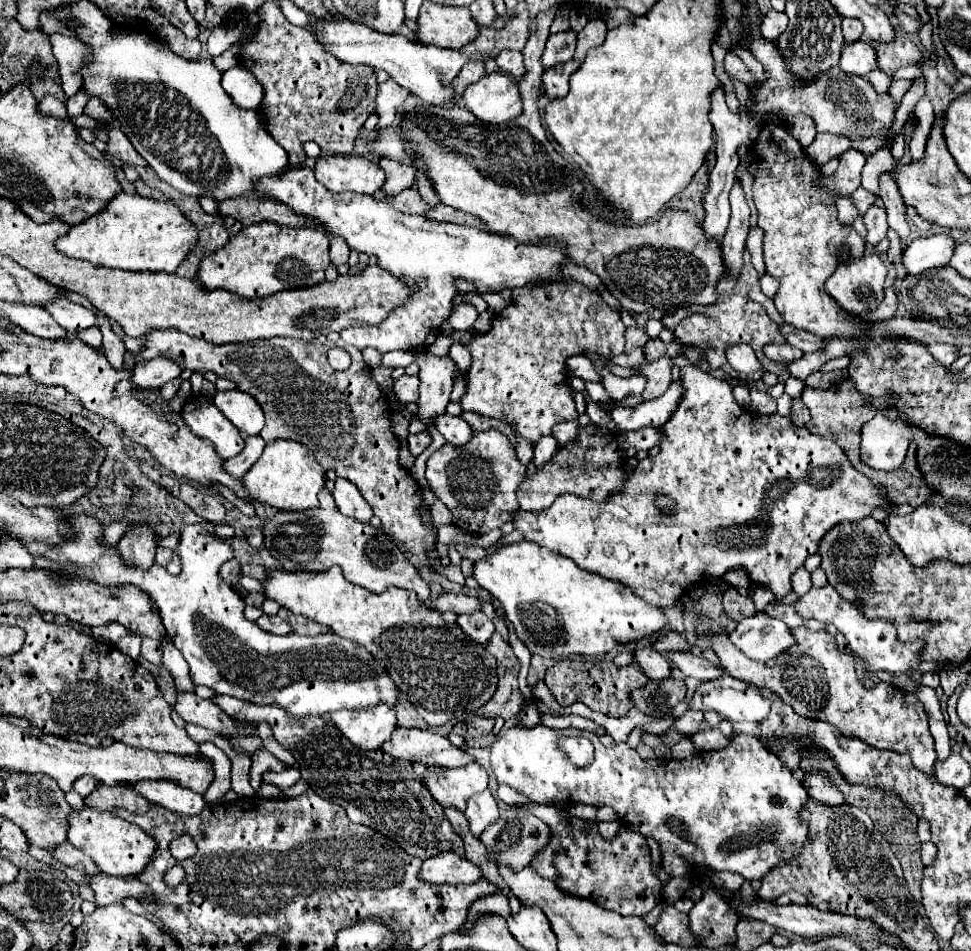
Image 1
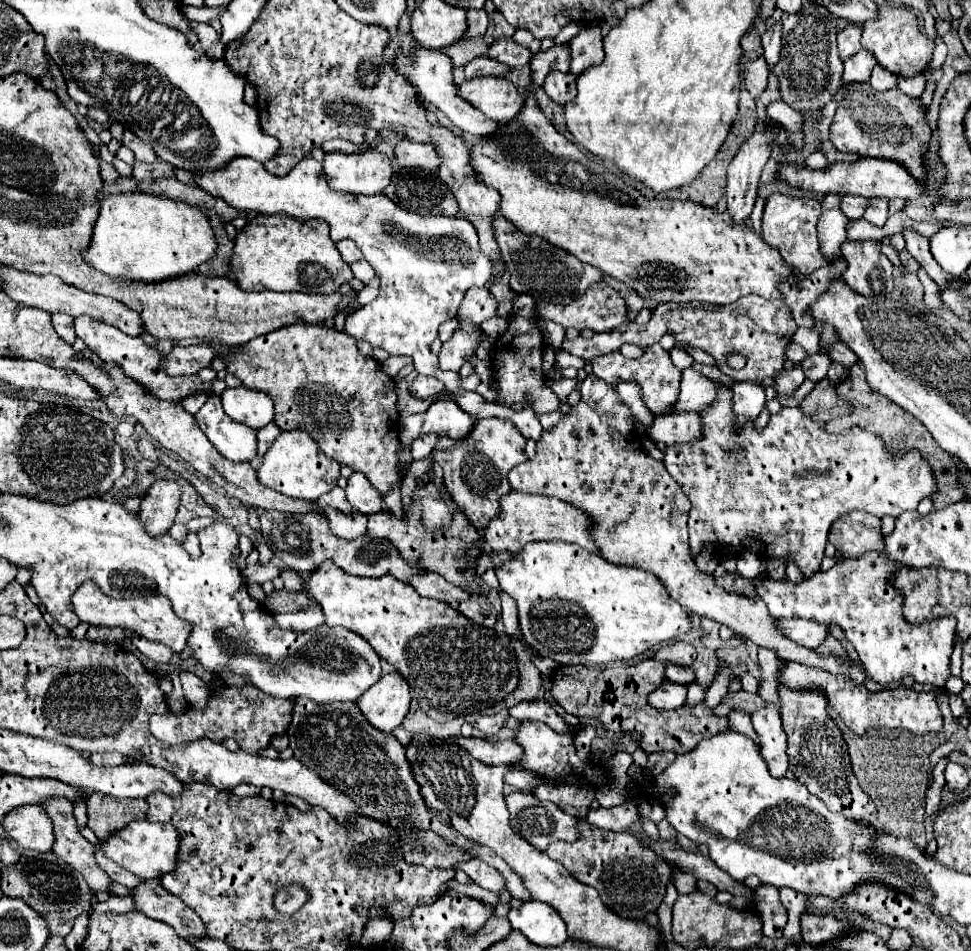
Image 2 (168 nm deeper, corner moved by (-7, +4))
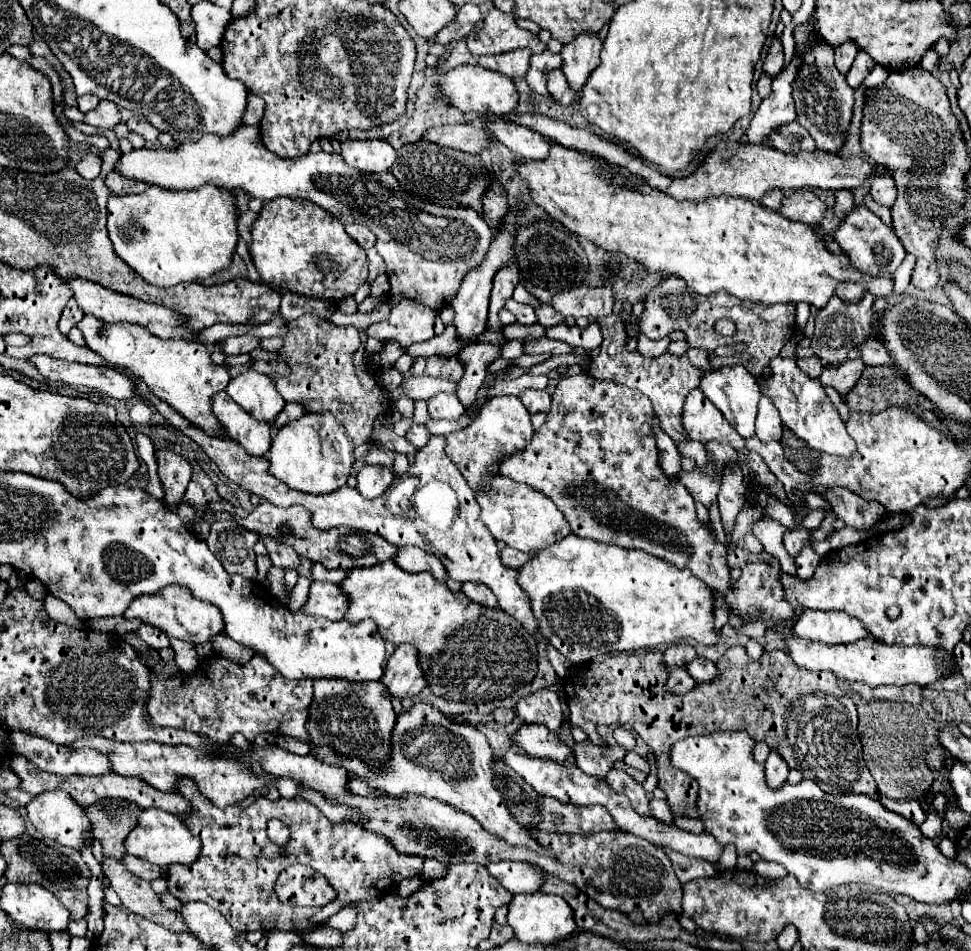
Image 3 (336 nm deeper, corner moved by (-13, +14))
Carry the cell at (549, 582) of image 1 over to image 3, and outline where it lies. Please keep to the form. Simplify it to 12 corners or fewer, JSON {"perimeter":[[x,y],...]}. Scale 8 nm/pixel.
{"perimeter":[[566,535],[518,569],[572,663],[718,641],[712,591]]}

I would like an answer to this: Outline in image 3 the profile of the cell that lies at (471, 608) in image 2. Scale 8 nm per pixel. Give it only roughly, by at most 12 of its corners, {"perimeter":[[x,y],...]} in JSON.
{"perimeter":[[462,585],[468,599],[484,607],[498,607],[496,597],[486,585]]}

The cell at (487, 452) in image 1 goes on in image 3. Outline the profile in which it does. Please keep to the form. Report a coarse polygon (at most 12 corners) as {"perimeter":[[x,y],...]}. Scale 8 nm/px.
{"perimeter":[[514,395],[492,397],[446,455],[478,493],[532,441]]}

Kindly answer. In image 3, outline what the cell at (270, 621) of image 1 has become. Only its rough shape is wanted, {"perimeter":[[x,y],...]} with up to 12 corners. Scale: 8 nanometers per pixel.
{"perimeter":[[314,581],[300,613],[340,621],[348,597]]}

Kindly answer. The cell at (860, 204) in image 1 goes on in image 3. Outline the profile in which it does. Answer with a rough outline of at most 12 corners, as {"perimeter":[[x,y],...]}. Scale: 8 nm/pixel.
{"perimeter":[[838,189],[836,217],[844,217],[854,209],[854,193]]}

